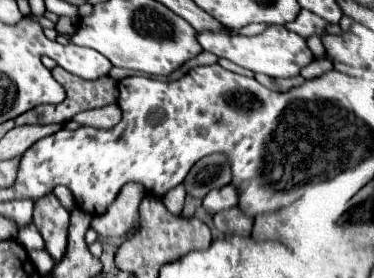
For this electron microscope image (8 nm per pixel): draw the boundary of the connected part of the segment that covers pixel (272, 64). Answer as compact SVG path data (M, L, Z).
M270 25L264 33L252 35L252 37L204 31L204 33L198 33L198 41L206 51L210 51L218 57L226 57L226 59L230 59L230 61L238 63L240 67L246 67L254 73L264 73L270 77L294 77L306 65L310 65L314 59L312 51L306 45L306 39L284 29L282 25Z

